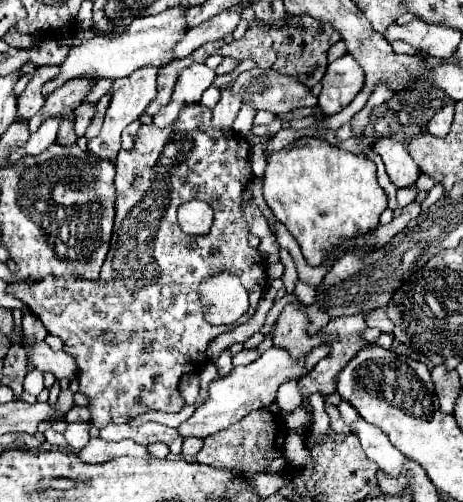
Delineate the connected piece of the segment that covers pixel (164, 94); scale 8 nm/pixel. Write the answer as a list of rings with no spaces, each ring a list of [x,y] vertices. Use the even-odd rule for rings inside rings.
[[[187,56],[183,60],[175,60],[171,62],[169,66],[163,66],[159,72],[157,72],[157,96],[151,100],[151,104],[147,106],[147,114],[155,114],[159,112],[161,108],[165,108],[171,100],[171,94],[173,94],[173,86],[175,86],[175,80],[177,80],[177,74],[181,68],[187,68],[195,58],[193,56]]]

